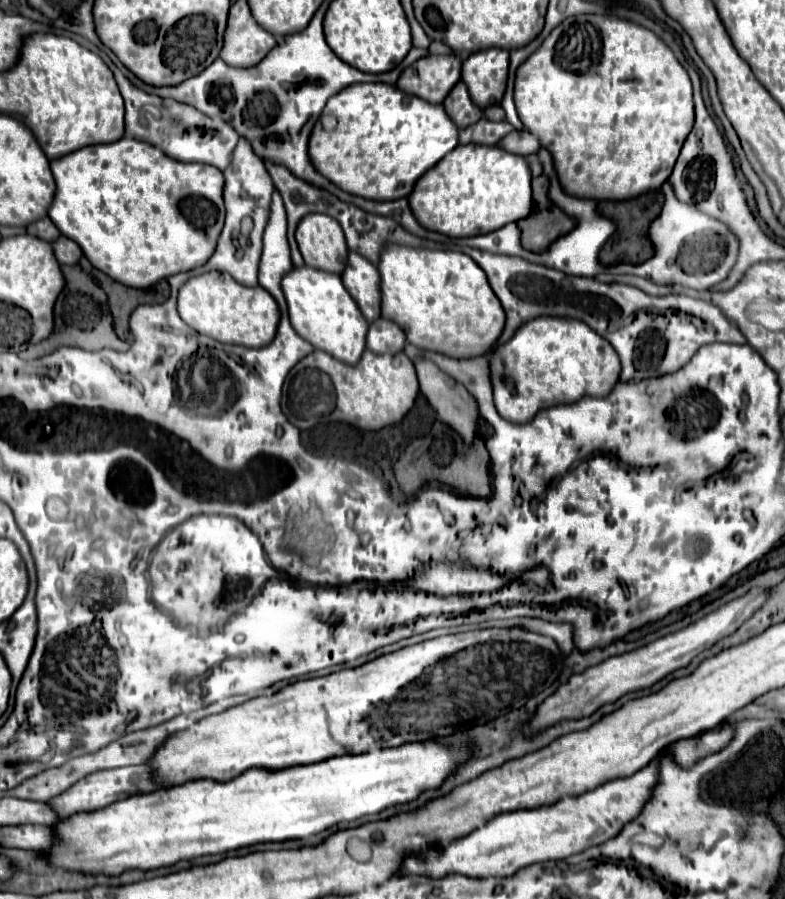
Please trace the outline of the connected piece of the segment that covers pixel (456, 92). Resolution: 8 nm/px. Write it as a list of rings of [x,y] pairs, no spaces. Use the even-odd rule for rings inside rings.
[[[457,82],[457,86],[449,92],[449,96],[443,100],[443,108],[449,114],[449,118],[453,122],[457,122],[459,128],[467,128],[483,116],[481,108],[477,108],[473,104],[473,100],[471,100],[463,82]]]

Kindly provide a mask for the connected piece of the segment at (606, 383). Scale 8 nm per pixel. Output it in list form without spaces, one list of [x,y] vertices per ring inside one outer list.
[[[537,318],[523,324],[513,340],[489,354],[489,364],[497,412],[513,424],[527,424],[537,412],[583,396],[605,398],[621,374],[619,356],[607,340],[583,322],[563,318]]]

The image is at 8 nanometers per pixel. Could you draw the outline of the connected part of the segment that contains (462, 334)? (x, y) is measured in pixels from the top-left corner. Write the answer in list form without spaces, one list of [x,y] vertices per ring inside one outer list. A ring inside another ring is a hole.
[[[387,246],[379,262],[381,274],[381,316],[395,322],[407,336],[407,342],[415,348],[439,352],[449,358],[475,358],[485,356],[497,342],[505,328],[505,312],[499,298],[493,294],[485,272],[463,252],[451,250],[427,250],[427,248],[405,248]]]

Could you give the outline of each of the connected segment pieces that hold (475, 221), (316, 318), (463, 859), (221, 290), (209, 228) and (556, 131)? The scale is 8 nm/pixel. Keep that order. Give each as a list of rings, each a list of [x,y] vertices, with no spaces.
[[[457,146],[419,178],[407,200],[425,230],[451,238],[477,236],[529,216],[531,172],[523,156],[501,152],[497,146]]]
[[[303,266],[285,274],[281,284],[289,304],[289,318],[297,334],[305,338],[315,350],[323,350],[335,360],[341,360],[345,364],[357,364],[363,350],[367,348],[365,340],[369,322],[363,318],[361,310],[345,290],[341,276]]]
[[[655,758],[649,766],[635,772],[627,778],[617,778],[601,784],[599,788],[585,792],[581,796],[565,796],[559,802],[535,810],[517,810],[499,814],[479,830],[469,836],[451,842],[445,852],[429,850],[425,860],[407,858],[397,876],[403,874],[423,874],[431,878],[443,878],[445,874],[465,874],[471,878],[489,878],[489,876],[511,876],[519,868],[525,868],[535,862],[563,860],[571,854],[583,852],[591,846],[597,846],[615,834],[621,832],[625,822],[637,818],[641,806],[647,802],[653,786],[657,784],[657,766]]]
[[[207,272],[189,278],[179,290],[179,316],[199,334],[205,334],[223,344],[241,344],[247,348],[267,346],[279,326],[279,306],[275,298],[261,286],[247,288],[235,282],[227,272]]]
[[[121,138],[111,144],[85,146],[51,162],[57,182],[49,218],[63,236],[75,240],[87,260],[113,280],[131,288],[149,288],[155,282],[179,272],[203,266],[215,252],[225,222],[223,172],[209,164],[185,164],[165,156],[159,148]]]
[[[573,16],[561,22],[541,44],[541,48],[531,54],[519,68],[515,78],[515,106],[517,114],[523,122],[523,126],[537,138],[541,138],[541,144],[551,152],[555,170],[561,182],[561,188],[565,194],[571,194],[575,198],[591,198],[591,200],[631,200],[637,198],[649,190],[657,190],[673,172],[675,160],[681,152],[681,146],[685,138],[689,136],[695,122],[693,90],[691,80],[685,72],[685,68],[677,62],[673,52],[665,42],[661,42],[651,30],[633,24],[629,20],[621,20],[615,16]]]

